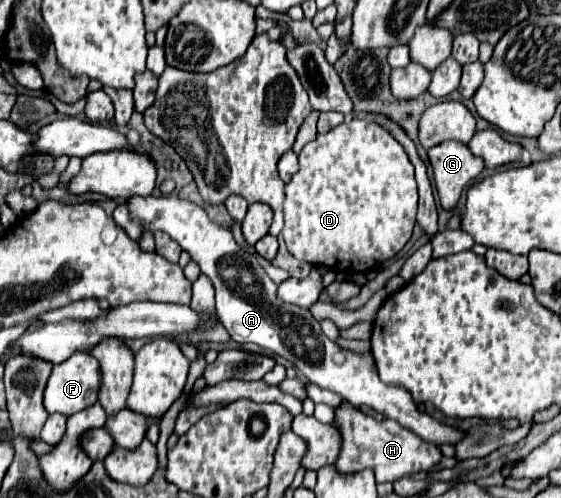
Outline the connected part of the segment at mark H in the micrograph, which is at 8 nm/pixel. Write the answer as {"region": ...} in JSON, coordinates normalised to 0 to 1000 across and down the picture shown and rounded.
{"region":[[[620,807],[599,819],[599,847],[610,871],[610,900],[595,936],[606,952],[631,952],[663,940],[670,968],[702,968],[720,952],[759,948],[774,940],[788,920],[788,908],[777,892],[756,888],[749,876],[713,855],[706,843],[674,847],[663,835],[645,831],[638,819],[627,819]]]}

